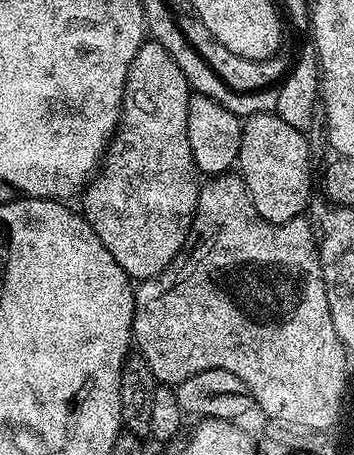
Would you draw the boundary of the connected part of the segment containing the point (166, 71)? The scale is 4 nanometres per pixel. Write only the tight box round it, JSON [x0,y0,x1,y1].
[83,40,202,280]

